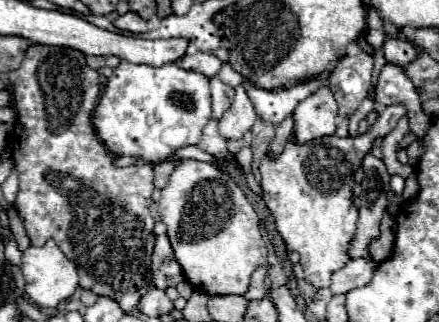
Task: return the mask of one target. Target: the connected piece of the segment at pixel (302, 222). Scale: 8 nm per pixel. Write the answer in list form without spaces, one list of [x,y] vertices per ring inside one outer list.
[[[402,104],[386,106],[374,126],[362,136],[324,136],[302,146],[288,142],[278,158],[264,156],[260,162],[262,198],[276,218],[276,228],[288,252],[300,254],[304,278],[314,288],[330,286],[330,276],[350,260],[348,246],[358,222],[358,210],[352,204],[354,170],[362,164],[374,140],[386,136],[404,114],[406,108]]]

